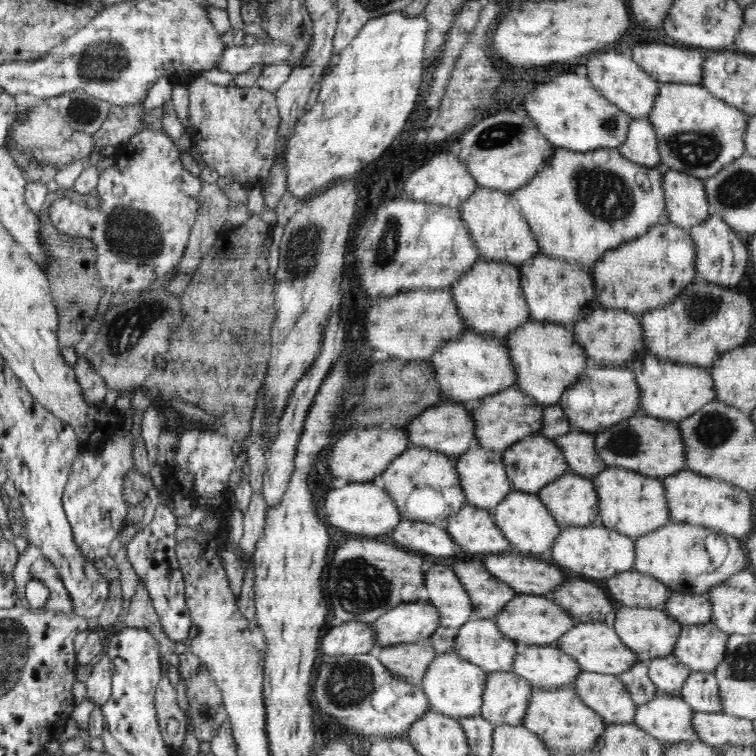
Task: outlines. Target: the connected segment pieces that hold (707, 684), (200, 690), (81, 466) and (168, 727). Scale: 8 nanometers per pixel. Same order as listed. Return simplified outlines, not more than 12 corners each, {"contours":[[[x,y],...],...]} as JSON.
{"contours":[[[691,671],[680,696],[694,713],[723,710],[713,673]],[[201,663],[184,678],[195,736],[227,720],[221,690]],[[132,433],[72,464],[62,504],[85,558],[108,556],[129,525],[123,478]],[[166,677],[162,678],[154,696],[157,721],[166,746],[178,749],[186,736],[185,712]]]}

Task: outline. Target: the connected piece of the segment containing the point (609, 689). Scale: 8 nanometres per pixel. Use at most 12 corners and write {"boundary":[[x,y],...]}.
{"boundary":[[580,671],[572,685],[606,725],[637,705],[617,676]]}

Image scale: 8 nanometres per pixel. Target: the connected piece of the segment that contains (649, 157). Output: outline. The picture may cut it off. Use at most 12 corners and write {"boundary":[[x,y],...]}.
{"boundary":[[646,116],[631,119],[617,149],[636,164],[661,162],[655,130]]}

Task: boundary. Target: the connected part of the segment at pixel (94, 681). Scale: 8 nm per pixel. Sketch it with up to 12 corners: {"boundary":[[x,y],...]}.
{"boundary":[[100,655],[85,681],[98,708],[111,696],[111,660]]}

